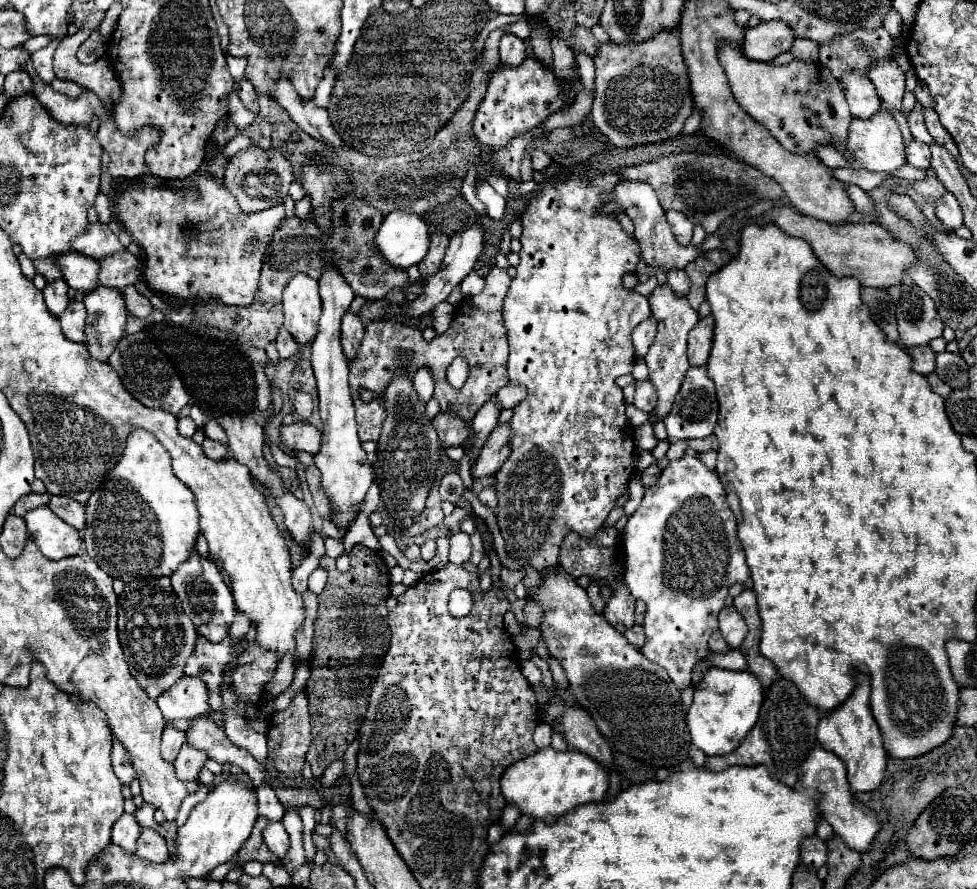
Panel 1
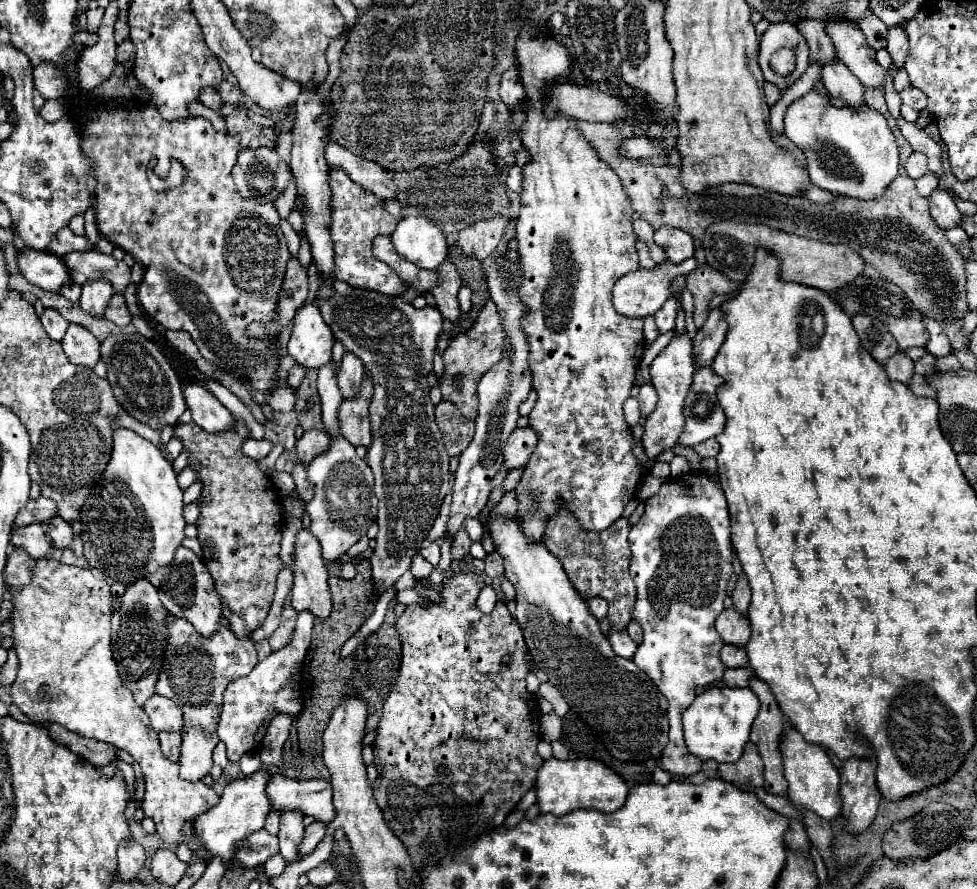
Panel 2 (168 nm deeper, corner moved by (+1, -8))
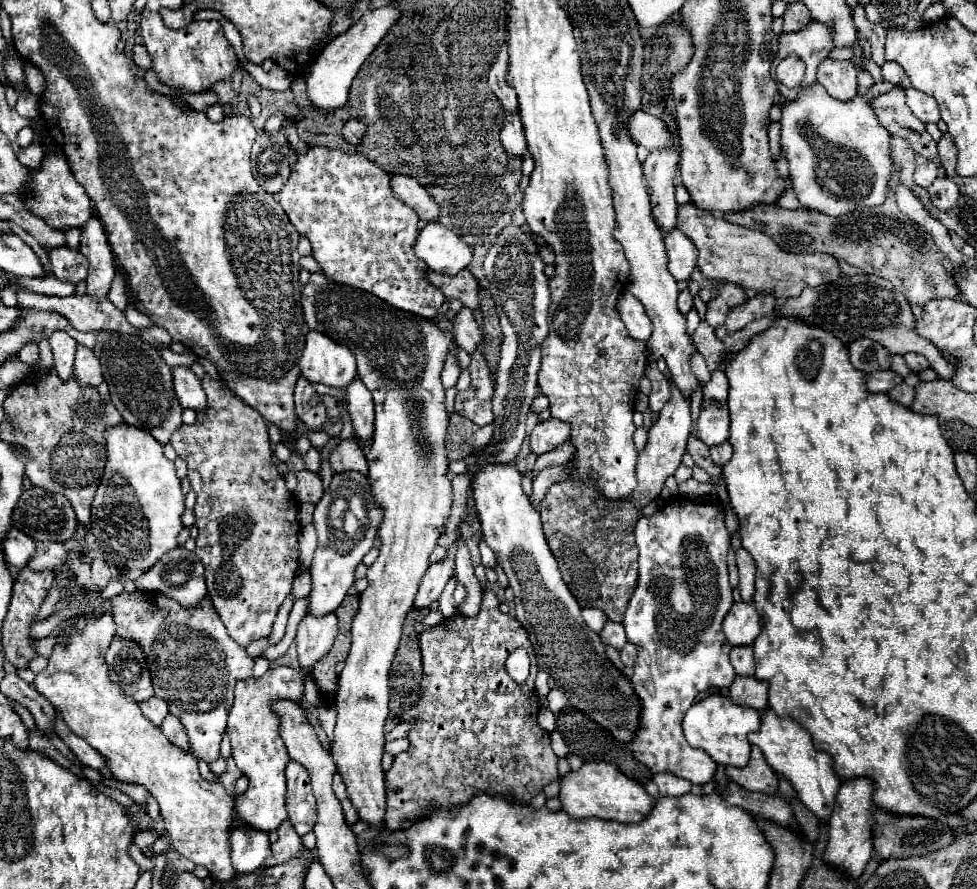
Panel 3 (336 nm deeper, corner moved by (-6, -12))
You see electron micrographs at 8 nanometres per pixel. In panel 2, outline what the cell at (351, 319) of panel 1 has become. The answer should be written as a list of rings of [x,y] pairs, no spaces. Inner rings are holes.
[[[345,352],[341,366],[339,366],[339,376],[337,376],[343,398],[351,398],[359,390],[363,372],[365,372],[363,362],[359,362],[359,358],[355,358],[355,354]]]

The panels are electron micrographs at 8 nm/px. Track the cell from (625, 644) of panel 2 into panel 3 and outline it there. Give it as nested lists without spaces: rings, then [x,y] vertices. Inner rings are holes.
[[[606,620],[604,628],[600,630],[600,640],[606,644],[606,646],[614,646],[614,648],[622,648],[626,644],[626,634],[624,634],[624,626],[620,622],[610,622]]]

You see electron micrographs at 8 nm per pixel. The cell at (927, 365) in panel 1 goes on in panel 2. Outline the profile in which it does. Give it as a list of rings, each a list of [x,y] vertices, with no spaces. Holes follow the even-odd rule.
[[[897,352],[893,358],[889,358],[885,364],[885,370],[887,370],[887,376],[891,380],[897,380],[897,382],[903,382],[903,384],[909,384],[909,380],[913,378],[913,368],[915,368],[915,362],[903,354],[903,352]]]

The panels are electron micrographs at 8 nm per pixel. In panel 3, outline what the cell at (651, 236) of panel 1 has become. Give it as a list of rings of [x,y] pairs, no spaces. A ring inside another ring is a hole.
[[[624,290],[618,298],[618,314],[620,314],[630,338],[642,340],[642,342],[646,342],[650,338],[652,322],[646,316],[644,306],[640,306],[640,302],[628,290]]]

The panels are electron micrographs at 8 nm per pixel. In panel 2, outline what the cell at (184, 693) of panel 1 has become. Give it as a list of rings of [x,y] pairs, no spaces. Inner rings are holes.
[[[153,694],[145,702],[145,712],[151,718],[151,726],[157,732],[171,730],[171,732],[181,732],[183,730],[183,712],[171,698],[163,698],[159,694]]]

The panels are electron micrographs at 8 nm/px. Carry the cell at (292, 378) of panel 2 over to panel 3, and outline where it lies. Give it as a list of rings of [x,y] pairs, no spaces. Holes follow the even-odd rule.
[[[298,378],[296,384],[296,394],[294,394],[294,402],[296,402],[296,414],[298,418],[310,428],[310,430],[324,430],[326,426],[326,406],[322,404],[320,396],[316,394],[316,390],[312,388],[312,384],[306,378]]]

